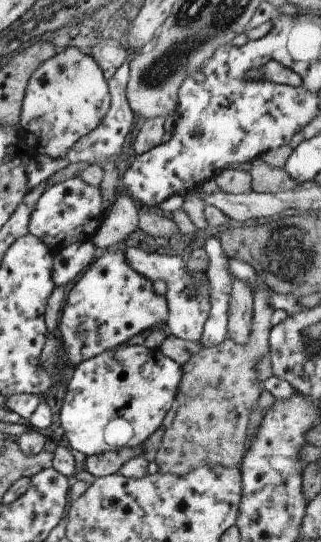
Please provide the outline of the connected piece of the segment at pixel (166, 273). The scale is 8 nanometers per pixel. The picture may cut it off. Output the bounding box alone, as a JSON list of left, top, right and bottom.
[122,247,211,341]

